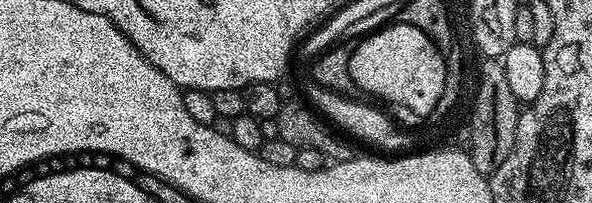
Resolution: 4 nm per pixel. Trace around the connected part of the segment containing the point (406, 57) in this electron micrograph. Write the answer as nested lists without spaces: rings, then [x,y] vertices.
[[[394,24],[358,42],[349,59],[349,71],[359,91],[372,93],[372,98],[379,101],[384,97],[397,99],[402,105],[410,105],[416,118],[423,119],[447,91],[447,62],[425,31],[417,31],[412,25]]]

